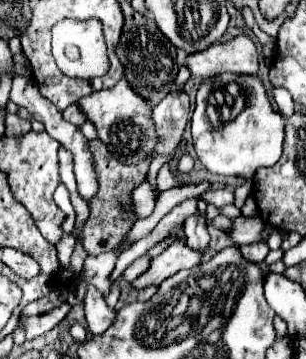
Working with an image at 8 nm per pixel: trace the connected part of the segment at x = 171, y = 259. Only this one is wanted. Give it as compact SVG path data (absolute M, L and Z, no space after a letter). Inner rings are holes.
M176 239L168 249L164 249L158 257L152 259L150 269L142 277L138 277L132 285L136 289L148 287L148 285L160 285L164 279L178 273L180 269L196 267L202 261L202 257L204 253L198 253L198 249L190 249L186 241Z

